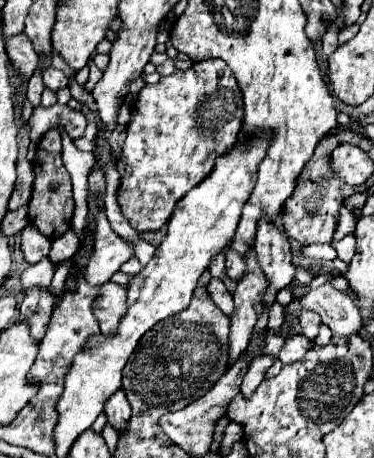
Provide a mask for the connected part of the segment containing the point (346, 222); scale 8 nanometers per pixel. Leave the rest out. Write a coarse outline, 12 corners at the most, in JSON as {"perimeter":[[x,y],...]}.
{"perimeter":[[341,205],[340,222],[333,235],[339,241],[355,231],[357,217]]}

